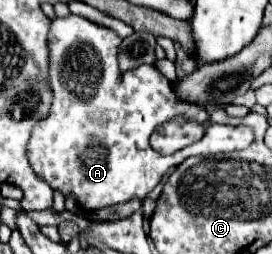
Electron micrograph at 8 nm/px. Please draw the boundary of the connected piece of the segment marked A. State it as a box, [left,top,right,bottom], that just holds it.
[28,16,254,212]

